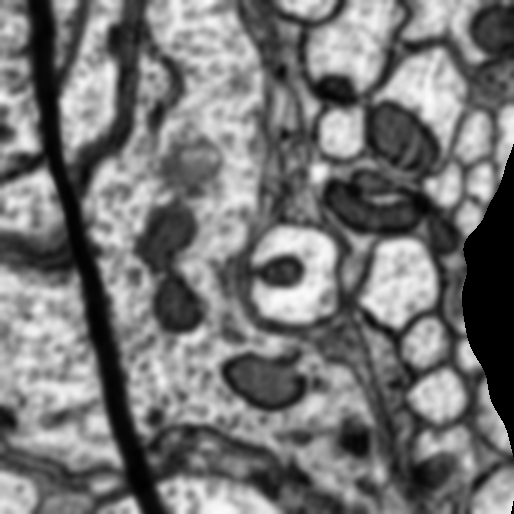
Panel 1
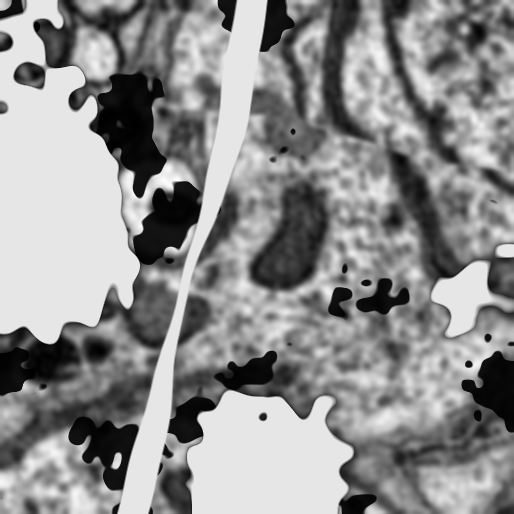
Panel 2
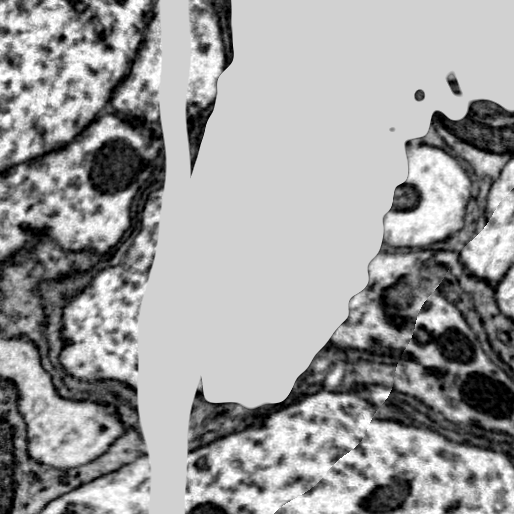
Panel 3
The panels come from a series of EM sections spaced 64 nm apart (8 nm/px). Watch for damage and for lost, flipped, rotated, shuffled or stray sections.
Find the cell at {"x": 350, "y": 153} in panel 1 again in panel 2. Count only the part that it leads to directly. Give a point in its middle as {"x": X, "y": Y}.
{"x": 94, "y": 57}

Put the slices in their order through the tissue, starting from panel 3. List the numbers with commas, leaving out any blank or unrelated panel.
3, 2, 1

